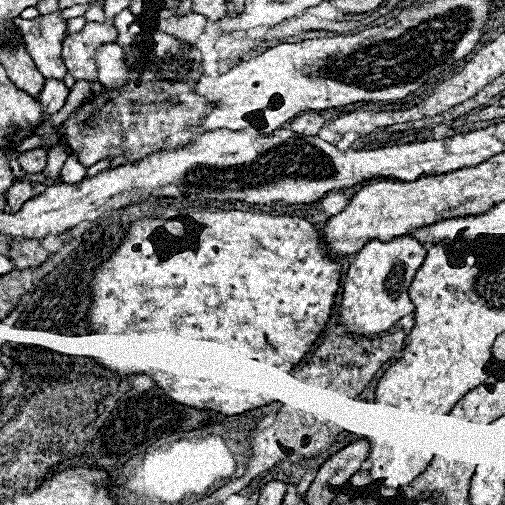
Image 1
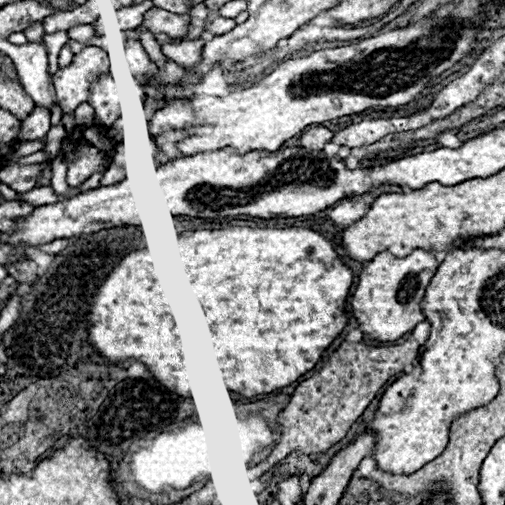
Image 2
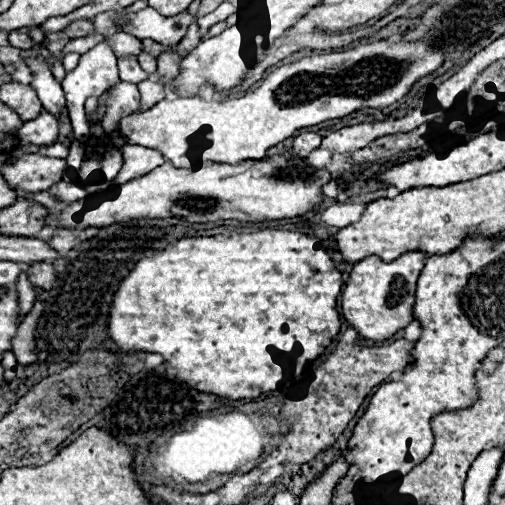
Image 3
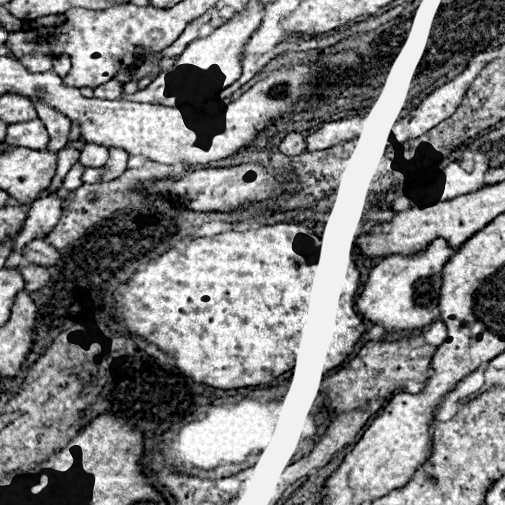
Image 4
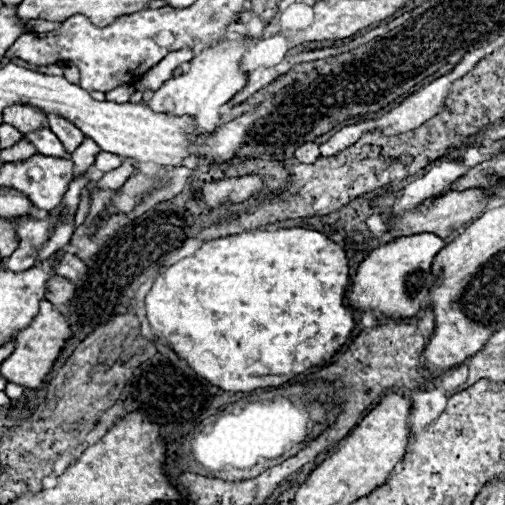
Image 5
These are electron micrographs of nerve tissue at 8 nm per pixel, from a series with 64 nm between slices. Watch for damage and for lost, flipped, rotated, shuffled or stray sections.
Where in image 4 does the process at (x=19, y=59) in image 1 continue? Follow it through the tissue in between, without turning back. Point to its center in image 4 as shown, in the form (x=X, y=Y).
(x=11, y=107)

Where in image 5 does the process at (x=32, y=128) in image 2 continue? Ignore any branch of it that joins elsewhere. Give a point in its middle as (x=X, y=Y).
(x=46, y=142)

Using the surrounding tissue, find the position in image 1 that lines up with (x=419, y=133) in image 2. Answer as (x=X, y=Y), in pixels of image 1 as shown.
(x=410, y=126)

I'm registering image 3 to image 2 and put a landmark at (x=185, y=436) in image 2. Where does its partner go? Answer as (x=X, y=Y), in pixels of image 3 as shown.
(x=202, y=431)

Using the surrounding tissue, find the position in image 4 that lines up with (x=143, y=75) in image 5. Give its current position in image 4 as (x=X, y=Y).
(x=135, y=72)

